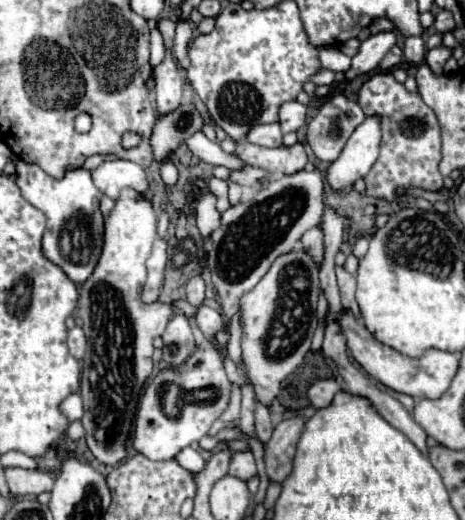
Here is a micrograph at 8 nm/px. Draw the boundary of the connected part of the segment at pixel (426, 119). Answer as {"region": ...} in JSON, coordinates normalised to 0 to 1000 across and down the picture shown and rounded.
{"region":[[[837,137],[811,140],[781,160],[772,175],[772,202],[781,217],[819,221],[819,294],[811,313],[785,337],[789,375],[845,387],[849,360],[905,360],[940,367],[953,340],[940,321],[948,313],[948,256],[944,233],[927,206],[918,206],[901,179],[880,179]]]}

